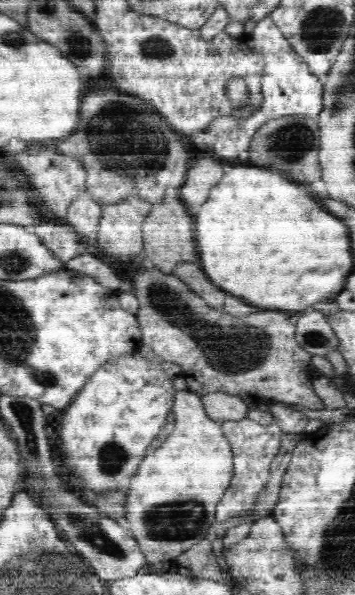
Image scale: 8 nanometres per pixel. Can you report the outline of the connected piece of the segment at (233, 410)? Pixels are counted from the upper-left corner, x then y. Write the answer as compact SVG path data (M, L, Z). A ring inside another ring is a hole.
M219 390L207 392L203 395L202 400L207 415L216 421L240 420L249 415L247 401L239 394Z

